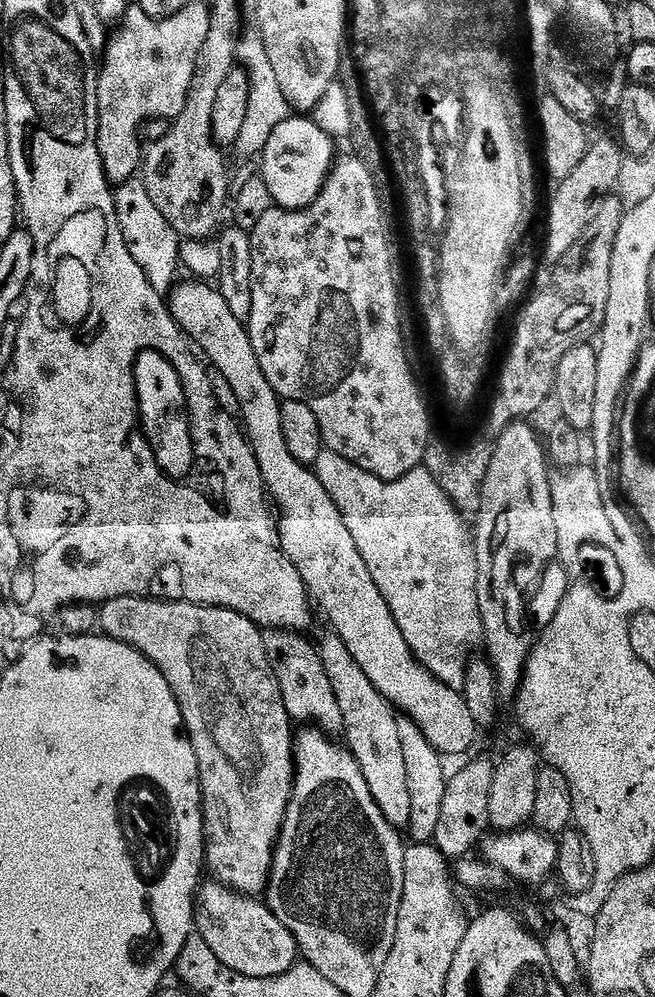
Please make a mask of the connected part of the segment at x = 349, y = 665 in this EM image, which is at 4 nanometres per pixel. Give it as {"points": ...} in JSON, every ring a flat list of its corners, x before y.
{"points":[[329,630,318,640,318,651,330,678,334,704,340,710,342,732,348,735,347,747,370,786,370,794,378,802,381,817,385,821,388,819,396,828,404,828,414,817,414,811,411,808,406,760,398,740,401,721,396,720,397,709,374,686,337,631]]}

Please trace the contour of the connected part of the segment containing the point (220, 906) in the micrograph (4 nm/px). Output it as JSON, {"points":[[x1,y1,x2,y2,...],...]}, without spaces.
{"points":[[219,882,201,883,196,897,195,909,196,919,194,921,195,931,218,954,218,962,238,974,246,974,250,978,270,978,286,974,289,968,296,967,298,963,298,949,294,934,284,931,282,922,268,909,263,899,253,898,243,892,236,892]]}

